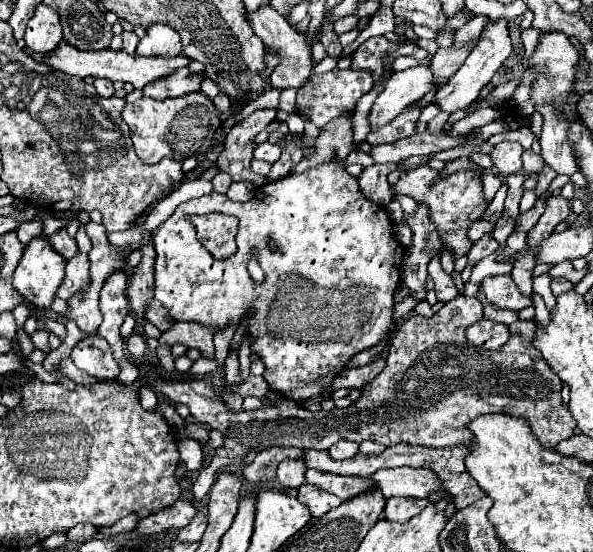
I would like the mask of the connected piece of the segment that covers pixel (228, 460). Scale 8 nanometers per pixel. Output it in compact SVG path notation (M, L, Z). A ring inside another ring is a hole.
M457 296L451 302L447 302L433 318L423 318L423 316L413 316L405 320L395 334L389 340L389 354L387 354L387 368L363 388L361 398L353 402L349 408L335 408L331 414L319 414L319 412L309 412L295 404L295 400L283 398L281 406L261 406L259 410L241 410L235 412L227 408L227 404L221 402L215 386L209 380L181 380L181 382L171 382L171 380L161 380L159 374L151 368L151 362L139 362L135 364L139 368L139 378L151 386L157 388L165 398L171 402L181 402L189 406L191 416L207 424L211 428L217 428L223 434L223 448L219 448L211 460L211 464L199 472L195 484L193 484L193 496L195 500L203 500L209 490L205 486L213 486L215 482L215 472L223 466L233 466L239 464L239 458L243 458L249 450L261 452L271 446L295 446L295 448L313 448L313 450L329 450L335 442L339 440L351 440L351 442L363 442L363 440L373 440L385 446L393 446L399 442L407 444L421 444L421 446L433 446L433 448L445 448L445 446L455 446L455 444L469 444L471 432L467 430L467 424L477 418L479 414L487 412L503 412L511 416L521 416L529 420L533 434L539 438L539 442L545 448L555 448L561 440L569 438L577 426L575 418L571 412L561 404L561 380L557 374L549 368L549 364L543 360L541 352L537 352L531 346L531 340L535 336L535 324L517 320L509 324L509 340L503 344L501 350L485 350L485 348L475 348L467 342L465 330L475 322L484 317L483 305L476 297Z

